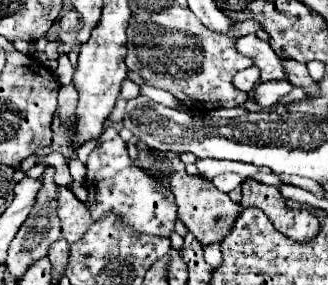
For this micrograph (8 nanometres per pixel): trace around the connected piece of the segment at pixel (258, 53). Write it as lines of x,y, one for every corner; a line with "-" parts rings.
254,34
244,36
236,42
238,52
244,56
252,58
254,64
260,68
260,80
270,82
270,80
286,80
286,72
282,66
282,60
272,52
268,42
258,40

